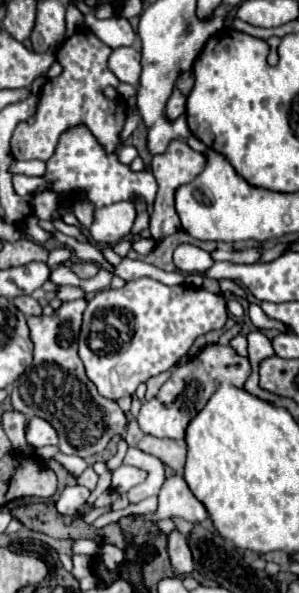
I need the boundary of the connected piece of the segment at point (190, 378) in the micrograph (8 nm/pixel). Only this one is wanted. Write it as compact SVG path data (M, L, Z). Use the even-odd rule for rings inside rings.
M208 344L186 366L176 368L152 400L142 404L140 414L138 414L138 424L144 434L156 436L156 438L184 438L184 430L186 430L188 422L208 402L208 398L212 396L212 392L216 388L216 382L228 380L228 382L236 382L236 386L242 388L244 382L248 380L248 376L250 376L248 358L240 358L238 354L232 354L232 350L228 350L228 346Z

